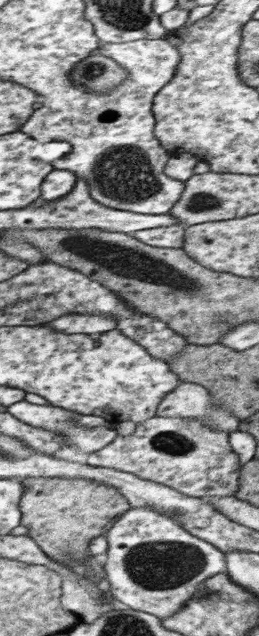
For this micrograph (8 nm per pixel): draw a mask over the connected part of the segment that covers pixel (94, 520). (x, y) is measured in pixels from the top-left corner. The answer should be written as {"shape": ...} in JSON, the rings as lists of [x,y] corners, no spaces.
{"shape":[[[30,477],[22,481],[25,495],[21,499],[23,523],[31,537],[50,559],[60,565],[79,570],[82,577],[93,581],[86,574],[86,561],[92,556],[89,545],[94,539],[105,536],[125,511],[130,509],[129,500],[114,486],[90,479],[66,477]]]}

